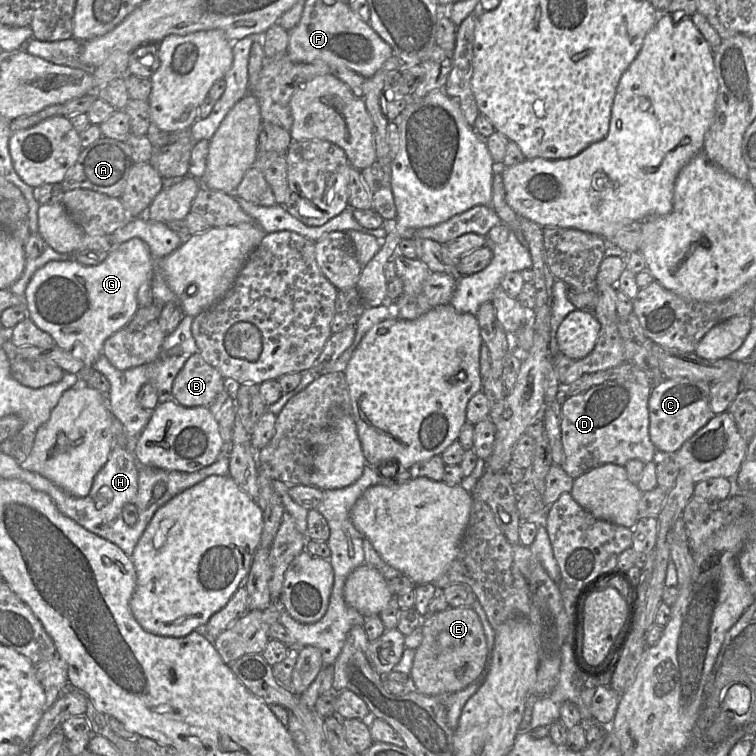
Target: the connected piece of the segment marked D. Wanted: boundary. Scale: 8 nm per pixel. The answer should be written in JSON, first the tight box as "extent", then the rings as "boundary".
{"extent":[561,380,655,479],"boundary":[[[610,380],[588,390],[569,396],[561,405],[561,441],[564,460],[561,468],[573,479],[591,468],[613,463],[621,466],[632,459],[644,464],[654,460],[655,446],[649,436],[648,400],[653,385],[643,385],[627,380]]]}

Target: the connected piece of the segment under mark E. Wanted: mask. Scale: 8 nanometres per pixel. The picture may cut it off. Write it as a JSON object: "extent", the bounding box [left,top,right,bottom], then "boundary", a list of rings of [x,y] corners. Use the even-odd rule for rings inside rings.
{"extent":[410,607,487,696],"boundary":[[[449,607],[445,611],[426,615],[421,622],[423,638],[415,650],[410,672],[411,687],[425,695],[437,696],[460,691],[475,681],[484,670],[487,658],[487,643],[478,615],[471,607]]]}

